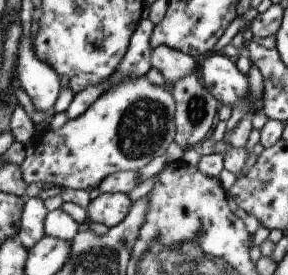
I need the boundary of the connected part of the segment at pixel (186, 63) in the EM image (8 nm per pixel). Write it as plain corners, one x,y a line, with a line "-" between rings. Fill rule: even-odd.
161,45
152,49
150,63
153,69
164,74
164,79
167,82
166,86
171,89
178,80
193,73
198,74
200,60
192,57
190,54
182,53
180,50
168,47
167,45

